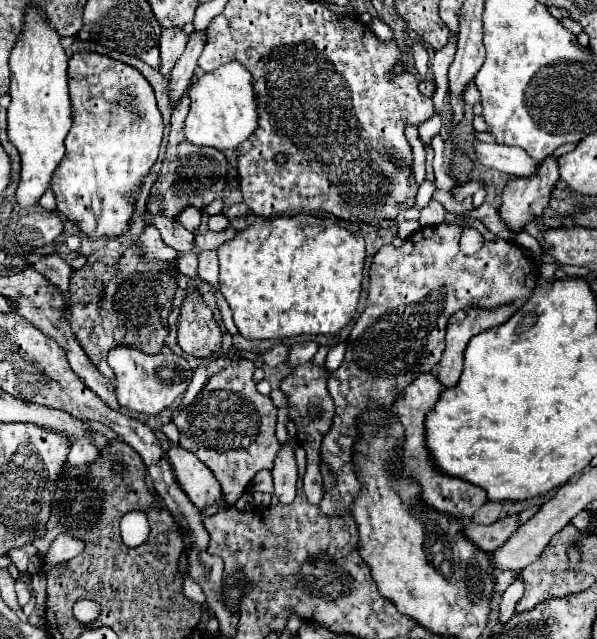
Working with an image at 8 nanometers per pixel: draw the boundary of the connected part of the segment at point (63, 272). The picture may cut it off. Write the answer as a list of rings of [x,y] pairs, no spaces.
[[[50,253],[44,259],[38,259],[36,263],[28,265],[28,267],[36,269],[44,277],[48,277],[48,281],[54,287],[60,289],[60,293],[64,297],[64,313],[62,313],[62,319],[68,321],[68,317],[70,317],[70,295],[68,295],[68,289],[70,289],[70,275],[72,275],[70,265],[58,253]]]

